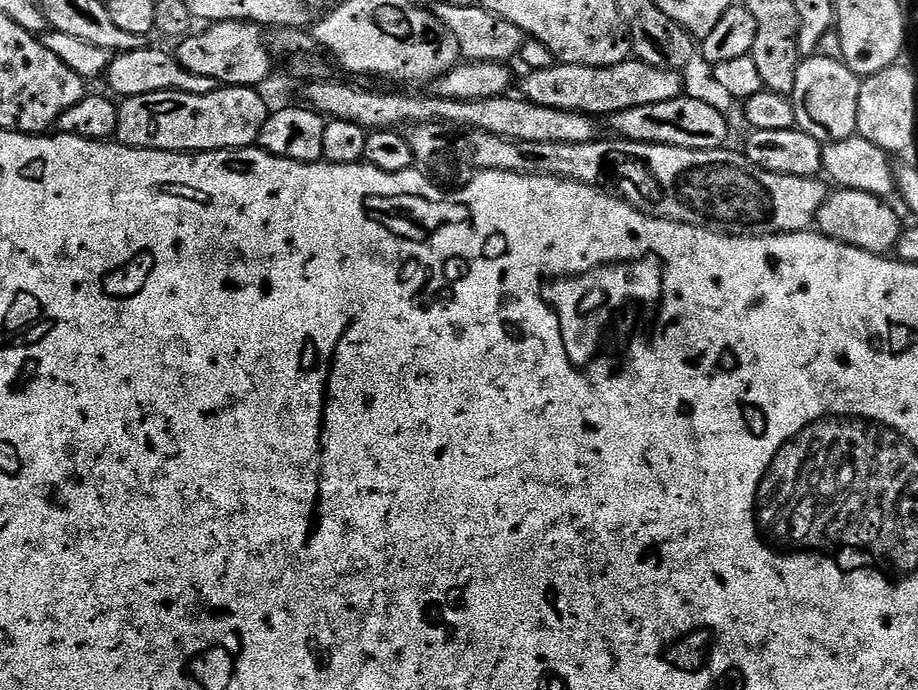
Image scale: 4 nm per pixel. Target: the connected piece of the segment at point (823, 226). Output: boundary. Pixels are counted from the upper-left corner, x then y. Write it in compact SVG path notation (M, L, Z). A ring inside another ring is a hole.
M841 188L834 191L834 194L829 193L825 197L824 203L816 212L814 222L820 234L876 255L891 253L900 237L902 223L900 224L895 212L887 205L888 202L864 191Z

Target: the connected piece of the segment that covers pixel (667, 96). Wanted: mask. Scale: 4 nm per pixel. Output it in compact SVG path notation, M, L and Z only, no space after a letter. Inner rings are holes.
M635 58L605 68L591 68L577 64L551 65L553 68L536 68L524 80L523 99L538 106L550 106L554 110L582 112L593 118L610 118L616 112L638 106L650 106L654 102L673 100L684 91L681 73L670 68L650 66Z

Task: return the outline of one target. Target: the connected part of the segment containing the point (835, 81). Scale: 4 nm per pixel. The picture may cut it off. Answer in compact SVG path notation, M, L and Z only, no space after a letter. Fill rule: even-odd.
M813 55L799 61L790 95L796 127L821 142L845 140L857 135L858 94L861 77L855 76L843 59Z

